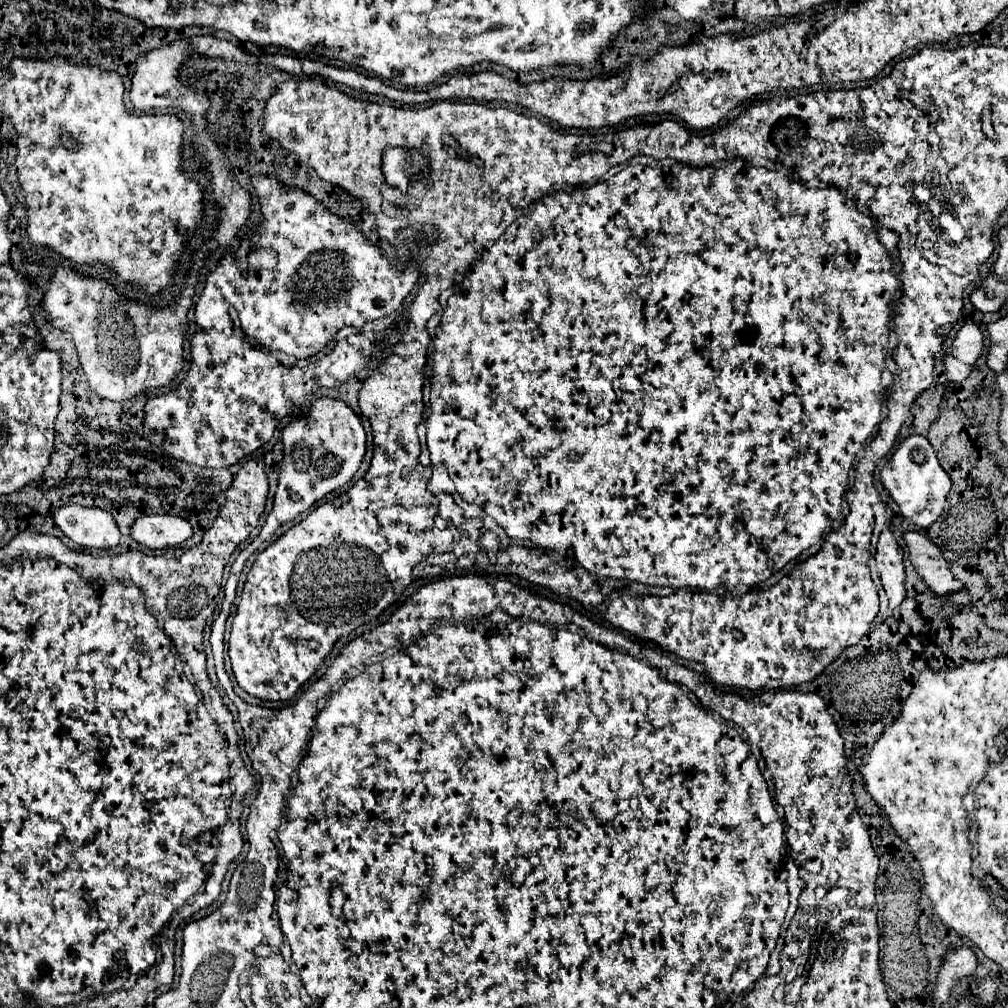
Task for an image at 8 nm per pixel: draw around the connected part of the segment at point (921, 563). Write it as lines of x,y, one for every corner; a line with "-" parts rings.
909,531
903,535
907,549
909,549
909,559
917,571
917,575
927,583
933,595
947,595
953,591
959,591
963,585
955,581
955,577
949,571
947,561
941,555
941,549
929,541
925,535
917,531

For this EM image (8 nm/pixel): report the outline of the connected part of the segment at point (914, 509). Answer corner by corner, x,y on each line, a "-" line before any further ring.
909,435
905,441
899,443
893,457
881,469
881,483
891,499
899,505
901,515
911,519
917,527
929,527
935,523
951,489
949,475
941,469
931,443
923,435

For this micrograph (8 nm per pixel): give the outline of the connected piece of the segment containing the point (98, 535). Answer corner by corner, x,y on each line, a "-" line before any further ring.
63,505
57,507
51,517
59,529
81,547
111,549
119,545
121,533
109,511
99,507

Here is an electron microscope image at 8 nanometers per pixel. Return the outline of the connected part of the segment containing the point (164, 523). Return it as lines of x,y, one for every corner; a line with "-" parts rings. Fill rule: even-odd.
145,515
131,523
131,539
149,549
175,547
191,535
191,523
177,515

